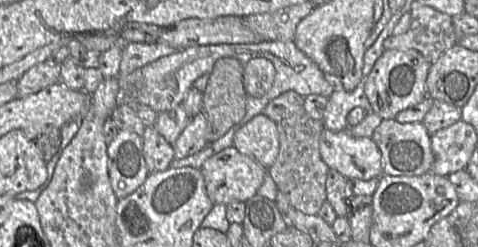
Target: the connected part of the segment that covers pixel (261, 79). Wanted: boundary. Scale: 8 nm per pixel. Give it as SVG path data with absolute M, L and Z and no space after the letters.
M255 58L243 65L243 85L248 97L259 98L271 88L276 70L265 58Z

